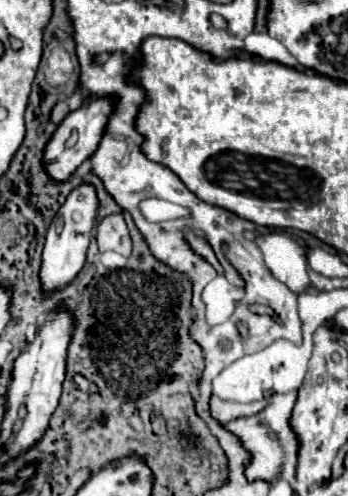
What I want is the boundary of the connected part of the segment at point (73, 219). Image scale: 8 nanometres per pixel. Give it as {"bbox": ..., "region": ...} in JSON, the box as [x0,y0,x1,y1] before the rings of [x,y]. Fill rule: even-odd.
{"bbox":[41,182,99,292],"region":[[[83,182],[71,190],[65,204],[55,214],[55,218],[49,226],[49,232],[47,232],[45,248],[43,248],[43,266],[41,266],[43,290],[51,292],[51,290],[59,290],[59,288],[67,286],[83,268],[85,252],[89,246],[89,238],[91,238],[91,228],[95,226],[97,208],[99,208],[99,200],[97,200],[95,186]]]}

